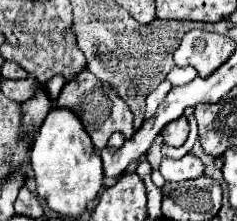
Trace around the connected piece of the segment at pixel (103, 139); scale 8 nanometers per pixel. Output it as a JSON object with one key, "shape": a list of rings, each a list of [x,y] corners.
{"shape":[[[89,69],[81,71],[71,81],[65,83],[59,99],[55,101],[55,107],[67,107],[81,119],[81,123],[85,125],[85,129],[87,129],[89,137],[93,139],[93,145],[95,145],[97,151],[101,151],[107,145],[109,137],[115,131],[123,133],[127,139],[135,133],[135,129],[133,129],[133,113],[129,111],[129,107],[123,105],[123,99],[119,99],[117,93],[107,83],[97,81],[97,77]]]}

